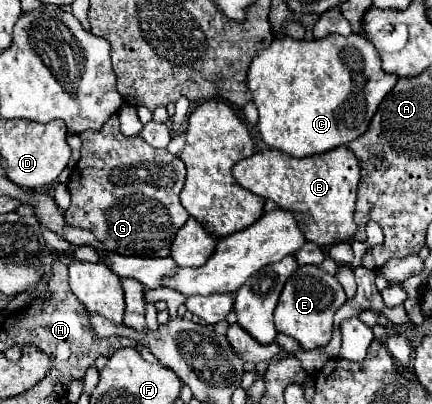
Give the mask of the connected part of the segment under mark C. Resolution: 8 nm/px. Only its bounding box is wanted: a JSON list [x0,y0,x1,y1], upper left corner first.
[247,35,397,157]

